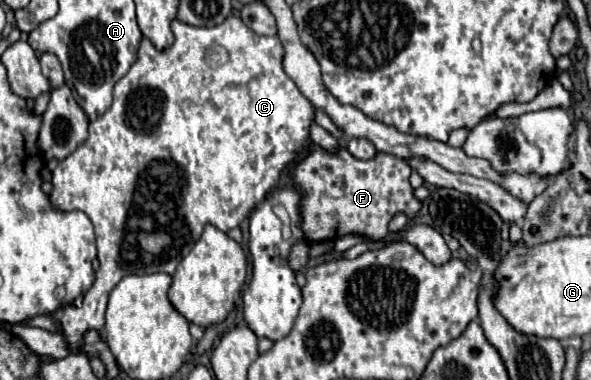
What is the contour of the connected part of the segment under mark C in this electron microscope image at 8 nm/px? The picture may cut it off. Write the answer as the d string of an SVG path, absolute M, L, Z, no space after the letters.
M228 17L214 27L192 27L174 19L172 33L174 43L162 51L142 37L134 65L114 87L112 107L90 123L86 143L52 171L52 205L60 211L86 213L98 241L100 269L82 307L64 305L54 313L74 353L78 353L84 331L102 331L108 295L124 275L172 275L208 221L224 233L238 227L278 183L284 169L298 161L310 141L314 107L284 73L284 47L278 37L256 35L238 17Z

